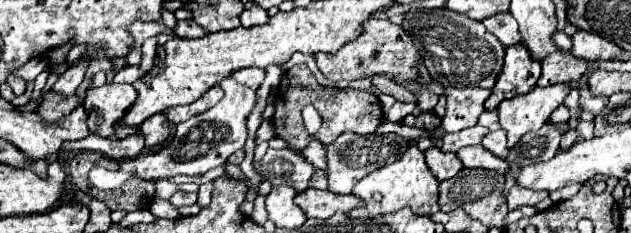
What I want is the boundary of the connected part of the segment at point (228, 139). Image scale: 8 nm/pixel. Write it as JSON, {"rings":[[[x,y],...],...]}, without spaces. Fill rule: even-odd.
{"rings":[[[226,79],[220,83],[224,89],[224,97],[220,103],[216,103],[212,109],[204,111],[202,115],[196,115],[184,123],[176,125],[176,135],[172,141],[162,147],[158,153],[150,155],[138,155],[136,159],[128,159],[120,163],[118,171],[108,171],[104,167],[94,167],[90,171],[90,183],[98,189],[118,189],[122,183],[126,183],[130,177],[138,179],[168,179],[174,175],[202,175],[214,167],[220,167],[228,161],[228,157],[244,149],[248,129],[246,129],[246,117],[254,109],[256,93],[252,89],[246,89],[246,85],[236,83],[234,79]]]}

